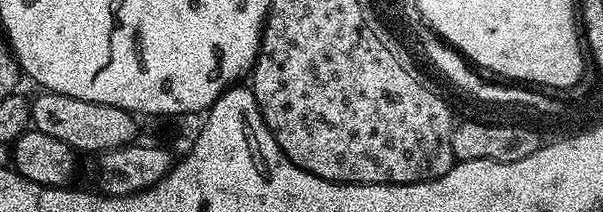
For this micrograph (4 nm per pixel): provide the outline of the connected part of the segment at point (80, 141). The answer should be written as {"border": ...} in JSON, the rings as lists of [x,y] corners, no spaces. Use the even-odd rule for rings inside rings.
{"border":[[[41,90],[40,96],[30,103],[30,123],[33,128],[49,137],[62,141],[77,153],[83,151],[113,151],[127,147],[137,138],[133,112],[123,111],[114,105],[102,105],[94,101],[82,101],[78,97],[66,97],[62,93]]]}

